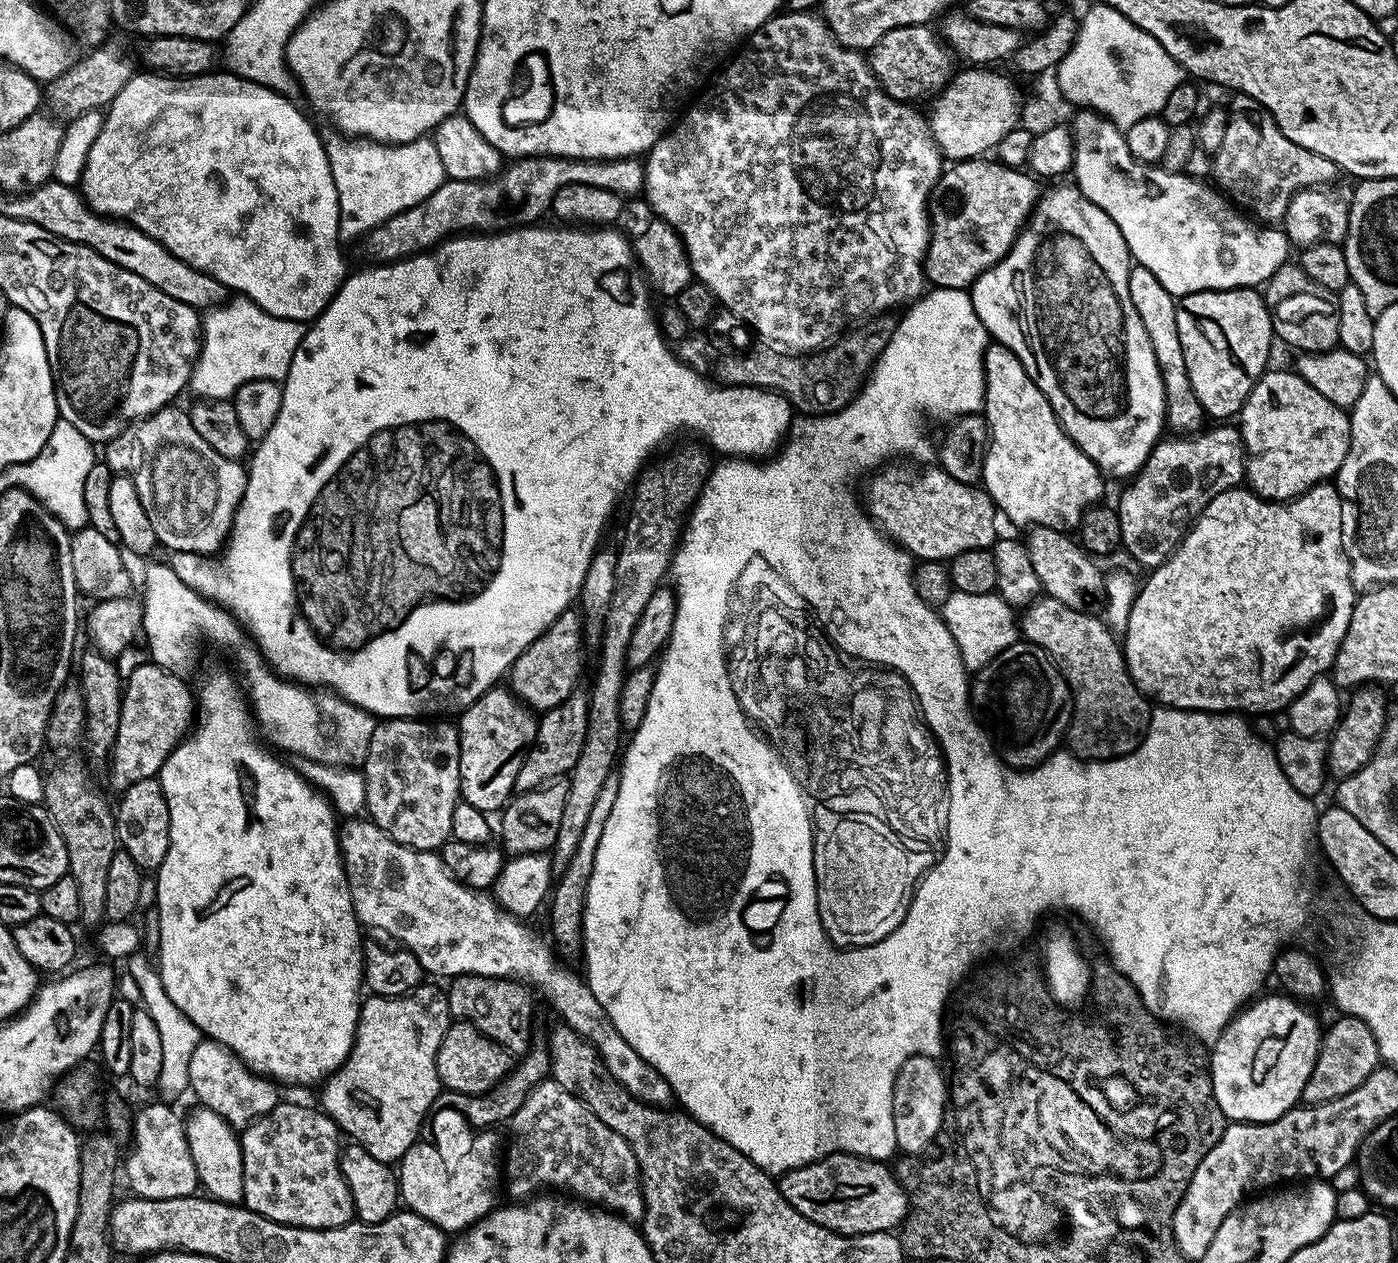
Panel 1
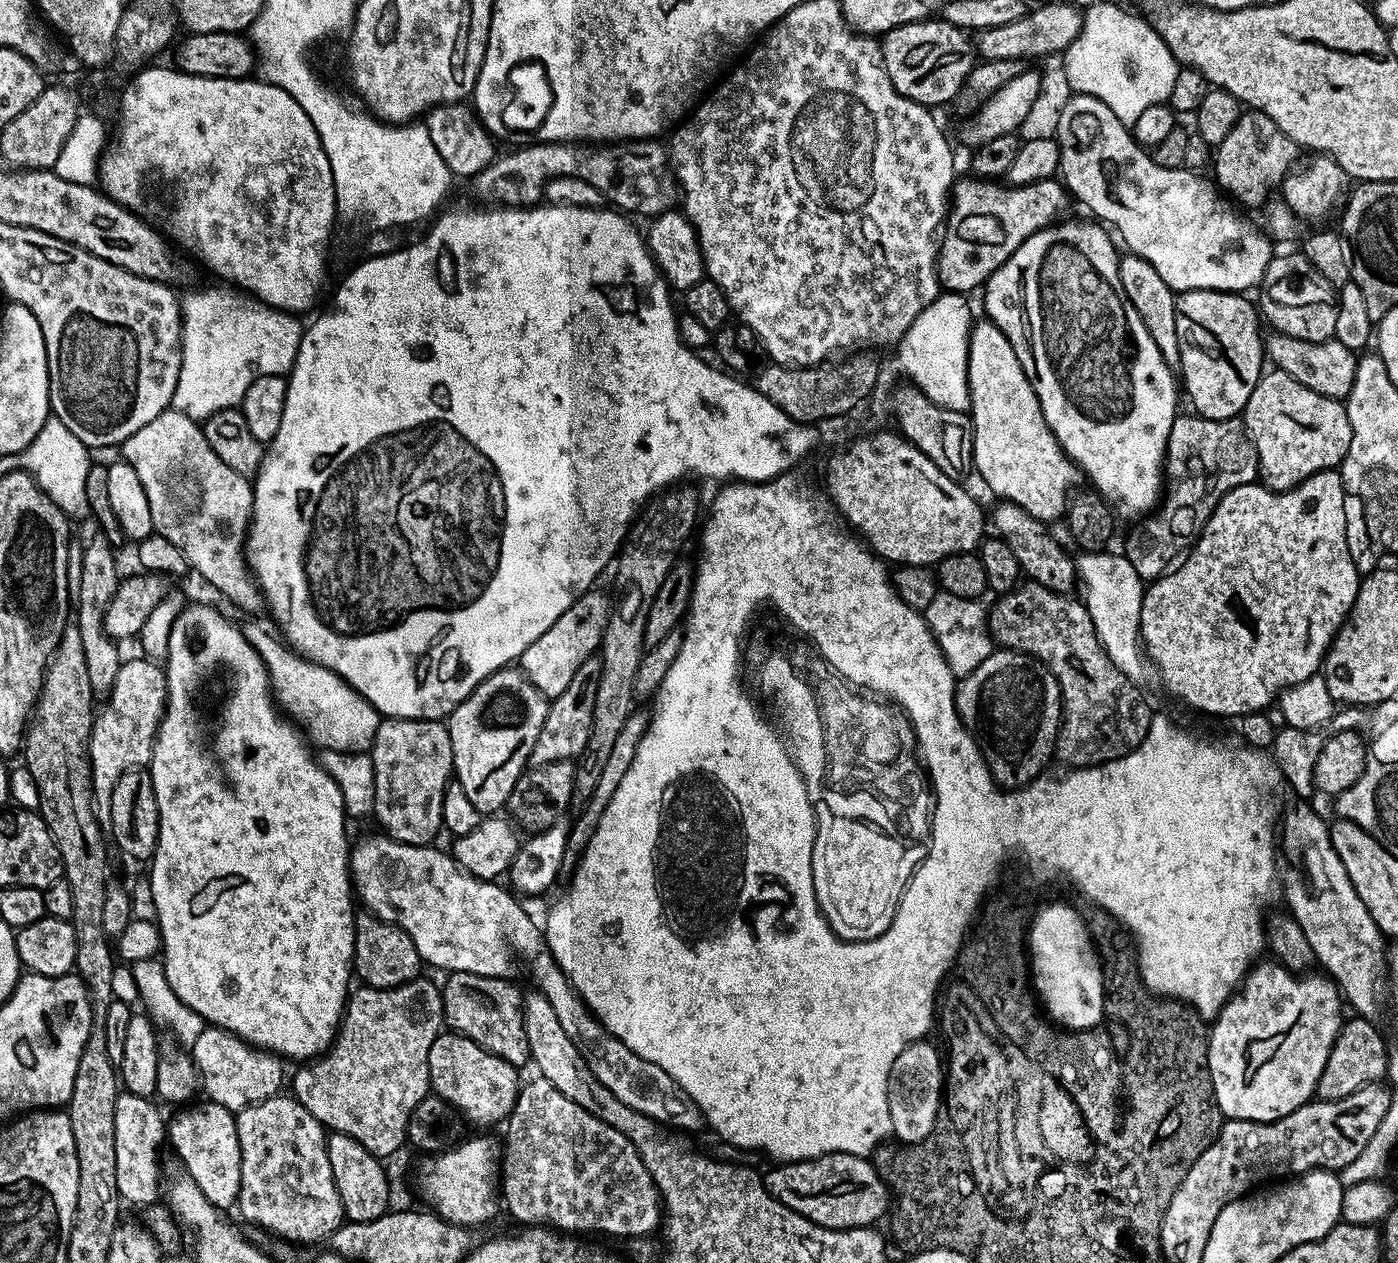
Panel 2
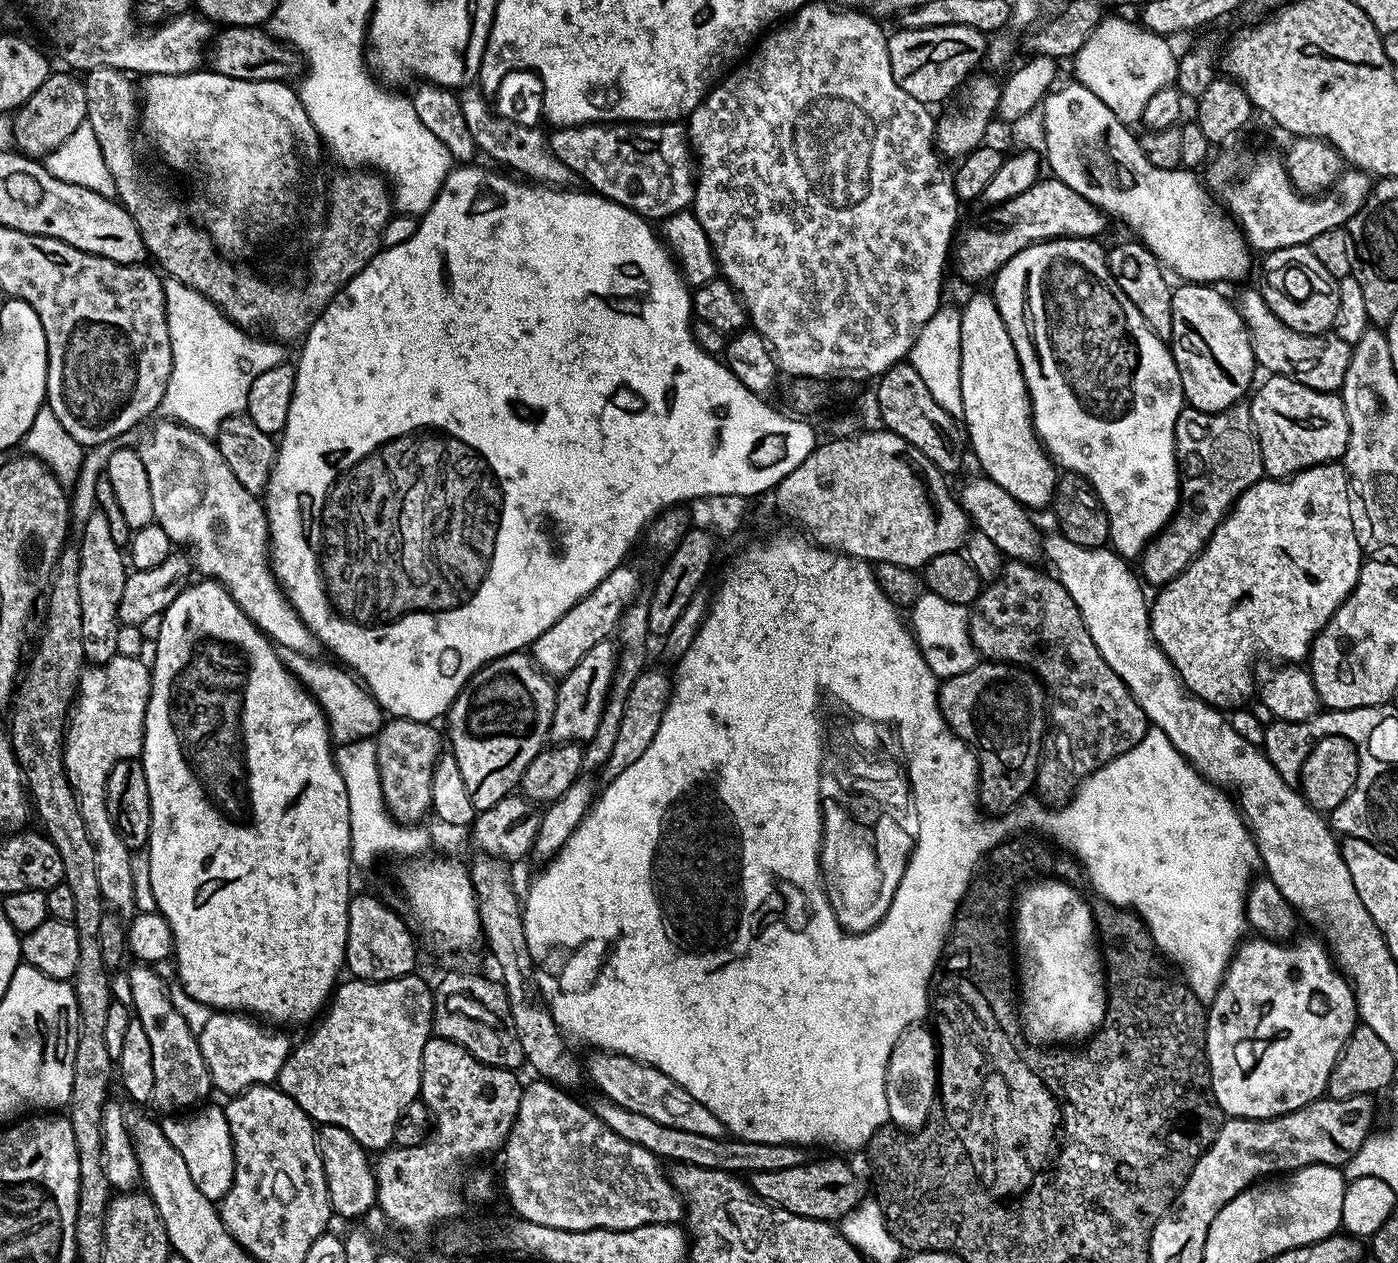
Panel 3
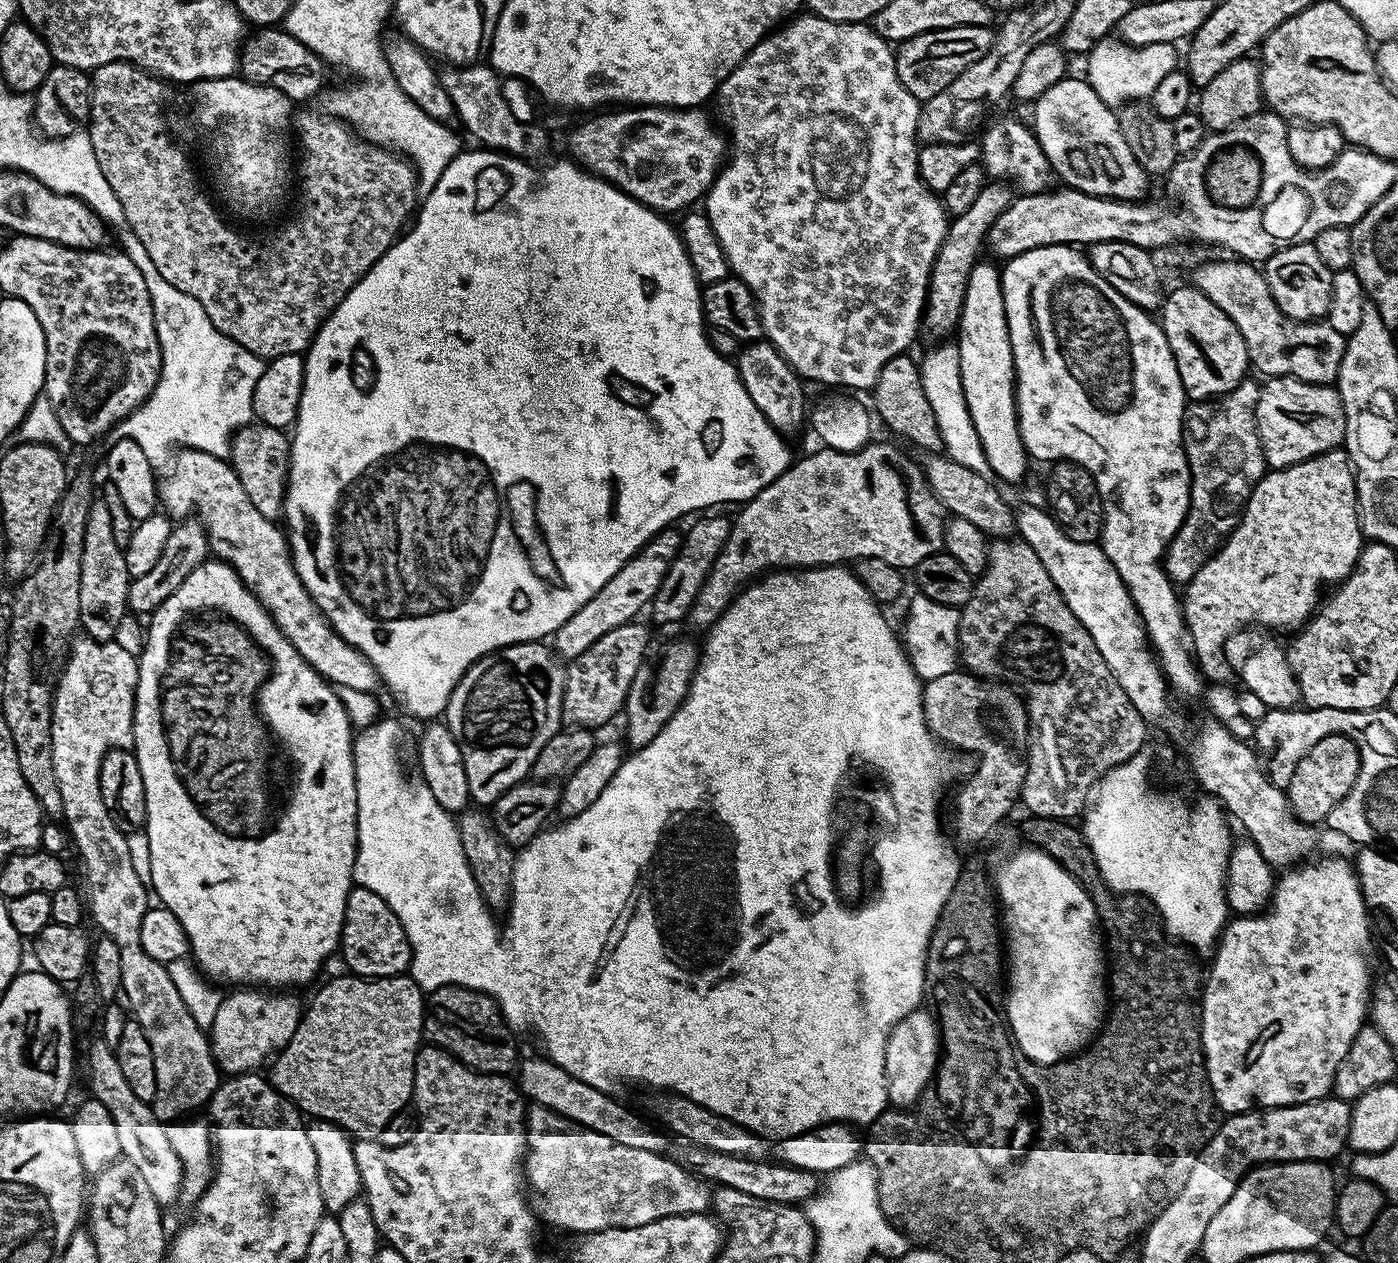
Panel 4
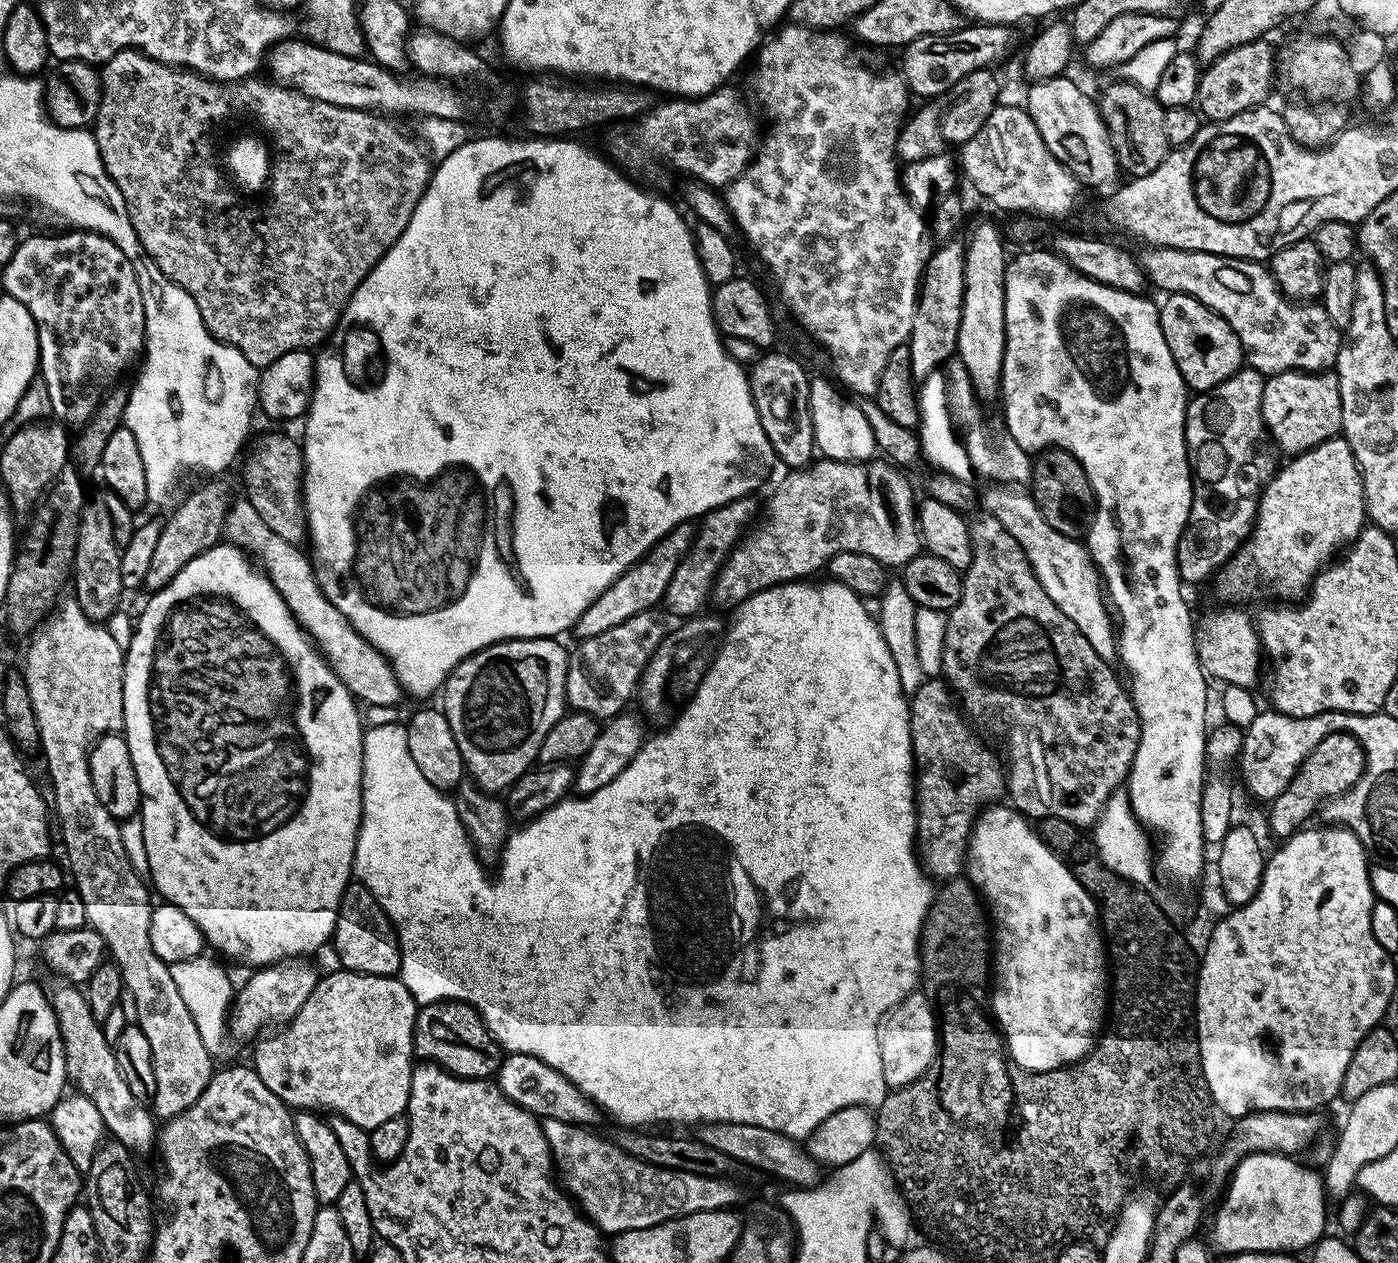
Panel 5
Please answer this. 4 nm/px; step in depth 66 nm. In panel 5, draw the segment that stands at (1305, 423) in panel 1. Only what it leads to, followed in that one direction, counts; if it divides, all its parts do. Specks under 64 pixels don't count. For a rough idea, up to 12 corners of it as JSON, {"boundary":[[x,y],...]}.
{"boundary":[[1335,371],[1265,379],[1262,418],[1281,453],[1342,432]]}

